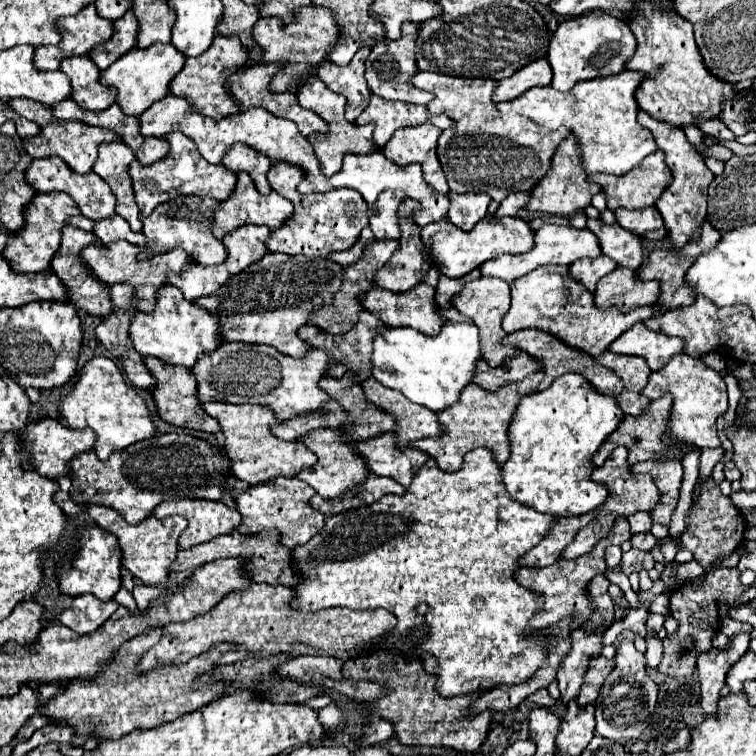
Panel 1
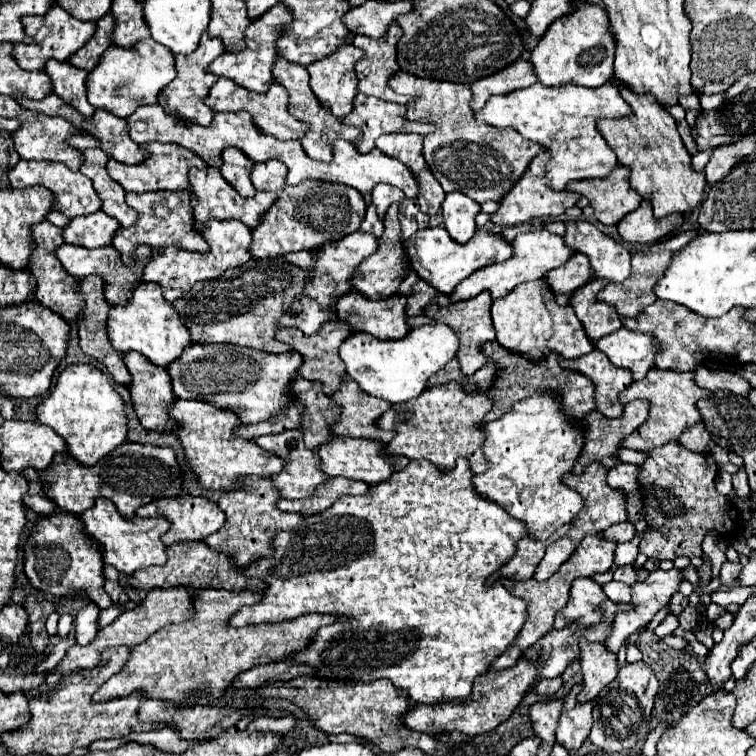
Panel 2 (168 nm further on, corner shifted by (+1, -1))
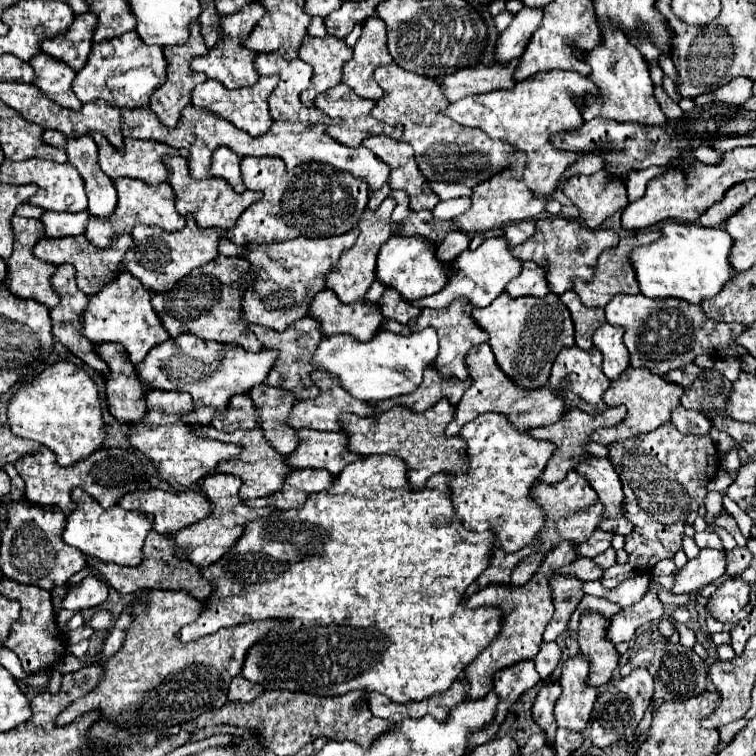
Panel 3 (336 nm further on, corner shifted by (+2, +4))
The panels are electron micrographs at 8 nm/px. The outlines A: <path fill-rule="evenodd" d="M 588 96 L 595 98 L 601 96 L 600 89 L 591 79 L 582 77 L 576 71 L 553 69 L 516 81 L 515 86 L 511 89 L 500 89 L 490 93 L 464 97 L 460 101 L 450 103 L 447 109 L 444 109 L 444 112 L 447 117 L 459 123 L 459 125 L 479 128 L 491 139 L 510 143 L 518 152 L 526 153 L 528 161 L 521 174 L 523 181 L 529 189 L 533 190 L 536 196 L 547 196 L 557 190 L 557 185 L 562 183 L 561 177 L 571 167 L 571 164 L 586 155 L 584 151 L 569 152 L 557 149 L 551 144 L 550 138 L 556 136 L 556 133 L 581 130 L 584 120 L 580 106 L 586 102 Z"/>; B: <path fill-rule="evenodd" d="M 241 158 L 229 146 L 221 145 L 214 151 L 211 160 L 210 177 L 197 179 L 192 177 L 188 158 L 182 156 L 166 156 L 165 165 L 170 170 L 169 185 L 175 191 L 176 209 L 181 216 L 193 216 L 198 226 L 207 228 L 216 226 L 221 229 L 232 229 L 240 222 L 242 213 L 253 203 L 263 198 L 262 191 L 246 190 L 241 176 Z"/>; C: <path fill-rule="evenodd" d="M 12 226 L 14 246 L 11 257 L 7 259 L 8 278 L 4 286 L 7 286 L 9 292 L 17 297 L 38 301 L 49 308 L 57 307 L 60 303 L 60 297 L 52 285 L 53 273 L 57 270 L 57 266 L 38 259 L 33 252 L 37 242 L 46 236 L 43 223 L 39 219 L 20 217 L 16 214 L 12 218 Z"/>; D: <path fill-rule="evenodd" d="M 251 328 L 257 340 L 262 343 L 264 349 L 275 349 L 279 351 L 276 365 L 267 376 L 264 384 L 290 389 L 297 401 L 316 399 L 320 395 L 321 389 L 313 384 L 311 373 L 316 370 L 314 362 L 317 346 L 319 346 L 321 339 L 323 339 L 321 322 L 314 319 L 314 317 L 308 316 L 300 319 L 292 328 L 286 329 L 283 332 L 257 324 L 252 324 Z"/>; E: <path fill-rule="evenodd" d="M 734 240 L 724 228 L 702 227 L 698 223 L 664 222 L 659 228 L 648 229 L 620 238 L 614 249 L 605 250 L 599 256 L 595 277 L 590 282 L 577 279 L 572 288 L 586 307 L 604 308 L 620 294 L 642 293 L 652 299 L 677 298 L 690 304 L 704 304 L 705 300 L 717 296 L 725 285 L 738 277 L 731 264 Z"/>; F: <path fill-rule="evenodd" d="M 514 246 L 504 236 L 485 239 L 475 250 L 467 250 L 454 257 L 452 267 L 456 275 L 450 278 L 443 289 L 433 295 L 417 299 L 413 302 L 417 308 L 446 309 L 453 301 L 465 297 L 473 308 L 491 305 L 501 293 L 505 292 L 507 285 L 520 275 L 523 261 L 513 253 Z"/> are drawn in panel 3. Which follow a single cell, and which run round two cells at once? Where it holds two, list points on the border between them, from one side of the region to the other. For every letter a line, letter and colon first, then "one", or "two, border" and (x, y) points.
A: one
B: two, border (210, 176), (223, 177), (237, 192), (245, 190)
C: one
D: one
E: two, border (659, 228), (660, 235), (658, 238), (650, 243), (637, 246), (629, 254), (640, 291)
F: one

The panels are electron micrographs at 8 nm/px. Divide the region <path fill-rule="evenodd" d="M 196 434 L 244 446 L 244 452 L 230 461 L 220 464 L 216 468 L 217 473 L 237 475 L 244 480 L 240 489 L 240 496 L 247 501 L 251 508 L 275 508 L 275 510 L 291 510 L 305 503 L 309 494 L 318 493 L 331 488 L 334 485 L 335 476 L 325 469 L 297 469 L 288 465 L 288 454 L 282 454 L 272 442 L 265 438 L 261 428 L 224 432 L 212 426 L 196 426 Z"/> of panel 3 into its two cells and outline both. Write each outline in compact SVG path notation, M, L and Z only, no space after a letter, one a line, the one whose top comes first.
M197 425L195 430L196 434L200 434L200 436L208 439L216 439L244 446L244 452L241 452L240 456L220 464L216 468L216 472L241 477L244 480L244 484L240 489L240 496L246 501L248 499L270 497L275 495L275 493L279 493L281 489L284 489L284 485L287 484L288 478L292 476L294 468L288 465L288 454L282 454L276 450L272 446L272 442L265 438L264 430L261 428L224 432L212 426Z
M297 469L288 478L284 489L270 497L248 499L251 508L275 508L275 510L291 510L305 503L309 494L318 493L334 485L335 476L325 469Z

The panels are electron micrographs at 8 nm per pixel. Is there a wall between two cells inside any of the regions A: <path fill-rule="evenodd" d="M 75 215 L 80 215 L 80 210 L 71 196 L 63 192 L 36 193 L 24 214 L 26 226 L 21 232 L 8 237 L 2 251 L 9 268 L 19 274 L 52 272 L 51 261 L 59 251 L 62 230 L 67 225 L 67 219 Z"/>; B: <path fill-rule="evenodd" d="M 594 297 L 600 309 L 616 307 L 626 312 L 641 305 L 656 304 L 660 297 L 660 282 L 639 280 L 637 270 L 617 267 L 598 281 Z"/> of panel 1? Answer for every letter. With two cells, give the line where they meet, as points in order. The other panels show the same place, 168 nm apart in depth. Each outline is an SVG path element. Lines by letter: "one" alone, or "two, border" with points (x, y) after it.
A: one
B: one

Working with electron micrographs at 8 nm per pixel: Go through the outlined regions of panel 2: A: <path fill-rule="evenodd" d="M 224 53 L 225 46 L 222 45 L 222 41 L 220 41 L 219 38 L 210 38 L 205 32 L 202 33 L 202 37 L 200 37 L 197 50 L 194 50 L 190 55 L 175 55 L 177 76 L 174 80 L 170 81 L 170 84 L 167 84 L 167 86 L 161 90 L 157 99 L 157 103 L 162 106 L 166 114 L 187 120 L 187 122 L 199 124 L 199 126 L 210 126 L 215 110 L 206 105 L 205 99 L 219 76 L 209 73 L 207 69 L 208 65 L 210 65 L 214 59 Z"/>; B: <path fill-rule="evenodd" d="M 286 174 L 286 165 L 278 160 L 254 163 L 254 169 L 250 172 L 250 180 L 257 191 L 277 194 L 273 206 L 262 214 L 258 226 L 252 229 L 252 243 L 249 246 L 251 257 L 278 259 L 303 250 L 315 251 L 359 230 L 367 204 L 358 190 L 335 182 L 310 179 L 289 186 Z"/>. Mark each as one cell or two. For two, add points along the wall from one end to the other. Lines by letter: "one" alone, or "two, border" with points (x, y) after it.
A: one
B: one

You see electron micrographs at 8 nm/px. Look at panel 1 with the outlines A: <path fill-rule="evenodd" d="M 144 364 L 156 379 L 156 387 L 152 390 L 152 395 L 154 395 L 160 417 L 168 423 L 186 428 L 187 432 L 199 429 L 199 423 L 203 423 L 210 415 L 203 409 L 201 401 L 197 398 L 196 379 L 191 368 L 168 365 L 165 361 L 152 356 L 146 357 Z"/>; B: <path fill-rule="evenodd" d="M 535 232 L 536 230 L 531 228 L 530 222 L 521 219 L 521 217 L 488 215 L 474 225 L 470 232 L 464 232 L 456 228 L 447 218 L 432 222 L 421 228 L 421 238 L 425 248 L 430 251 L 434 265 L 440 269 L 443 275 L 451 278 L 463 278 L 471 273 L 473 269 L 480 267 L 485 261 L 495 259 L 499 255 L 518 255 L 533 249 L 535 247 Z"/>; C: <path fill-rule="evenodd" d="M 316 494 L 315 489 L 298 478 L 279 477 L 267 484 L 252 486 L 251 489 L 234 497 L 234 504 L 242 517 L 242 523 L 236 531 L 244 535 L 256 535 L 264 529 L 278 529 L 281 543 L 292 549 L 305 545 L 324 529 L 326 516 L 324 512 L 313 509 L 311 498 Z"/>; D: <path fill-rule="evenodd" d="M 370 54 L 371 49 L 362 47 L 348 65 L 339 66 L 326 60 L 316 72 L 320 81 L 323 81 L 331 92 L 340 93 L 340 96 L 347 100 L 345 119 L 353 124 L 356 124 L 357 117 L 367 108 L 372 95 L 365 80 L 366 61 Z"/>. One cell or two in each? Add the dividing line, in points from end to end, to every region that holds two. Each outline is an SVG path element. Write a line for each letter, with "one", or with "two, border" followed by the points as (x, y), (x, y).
A: one
B: one
C: one
D: one

